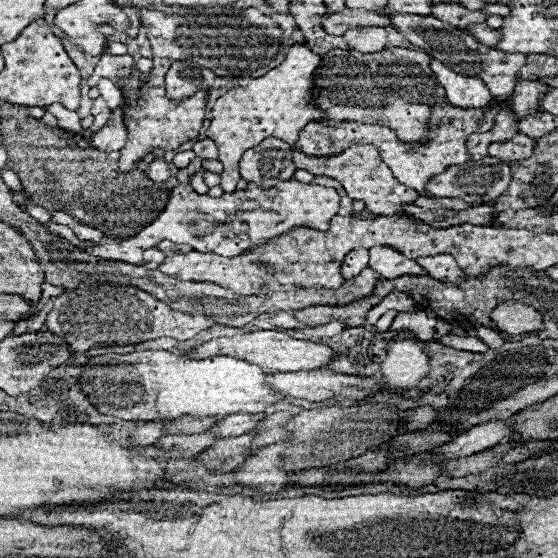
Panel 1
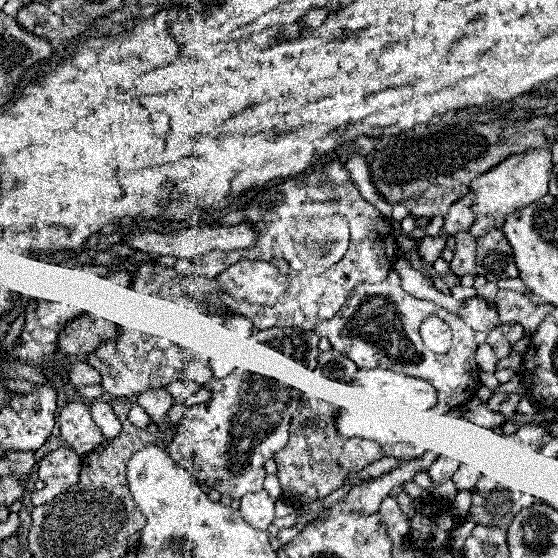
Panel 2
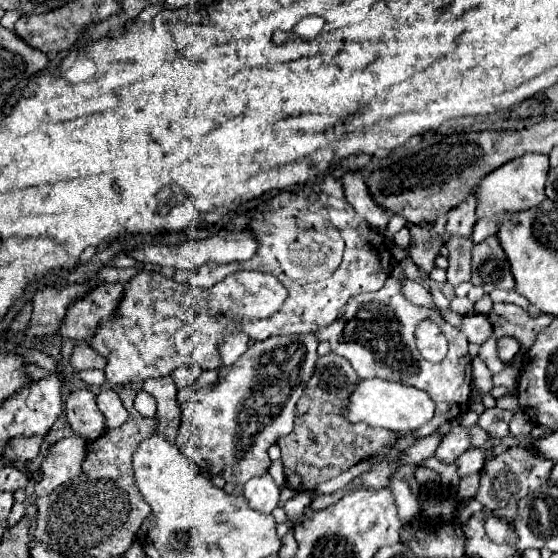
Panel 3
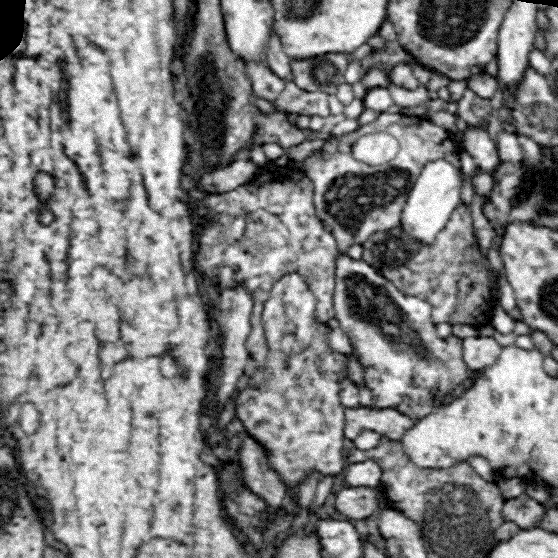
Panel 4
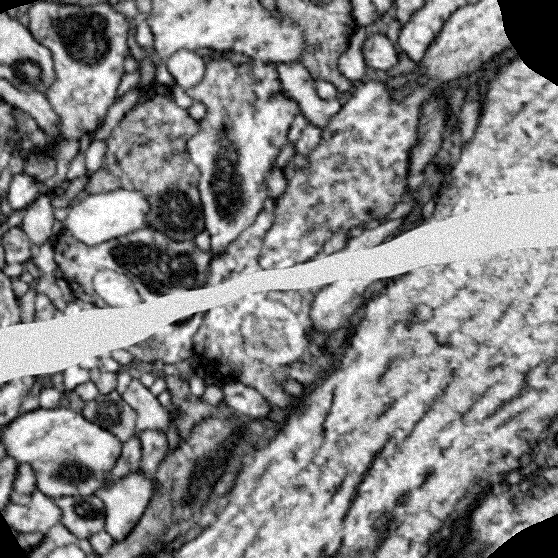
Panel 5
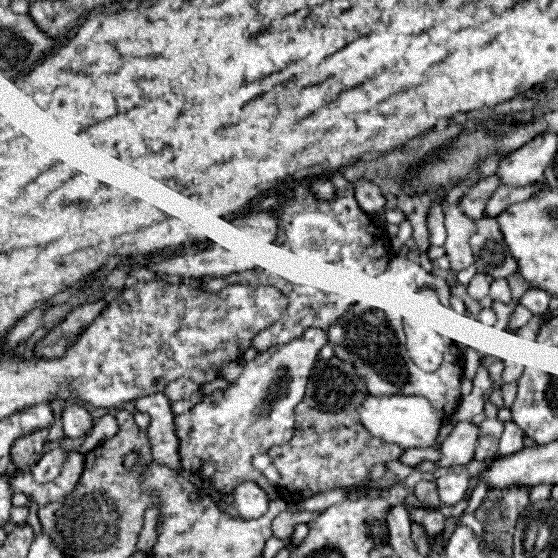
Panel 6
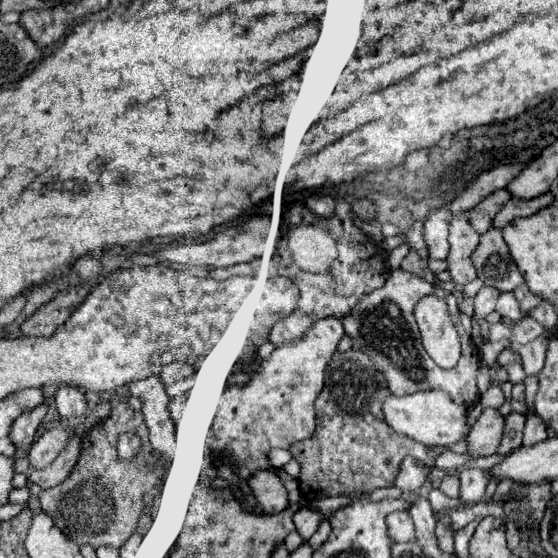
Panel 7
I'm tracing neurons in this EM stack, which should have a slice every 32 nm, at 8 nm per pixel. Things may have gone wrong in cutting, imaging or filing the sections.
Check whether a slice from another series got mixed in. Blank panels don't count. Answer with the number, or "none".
1

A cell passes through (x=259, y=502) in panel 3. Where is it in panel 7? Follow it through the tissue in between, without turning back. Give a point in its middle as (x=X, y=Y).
(x=271, y=493)

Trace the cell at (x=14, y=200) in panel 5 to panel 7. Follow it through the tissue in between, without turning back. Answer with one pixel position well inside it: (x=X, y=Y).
(x=473, y=481)

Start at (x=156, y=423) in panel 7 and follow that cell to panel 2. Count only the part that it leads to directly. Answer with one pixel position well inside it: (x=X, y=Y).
(x=158, y=403)

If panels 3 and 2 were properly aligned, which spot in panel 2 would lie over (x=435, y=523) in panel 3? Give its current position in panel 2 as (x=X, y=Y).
(x=428, y=542)

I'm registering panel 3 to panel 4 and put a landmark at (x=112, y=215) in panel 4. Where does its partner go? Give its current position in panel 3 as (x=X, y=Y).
(x=298, y=101)

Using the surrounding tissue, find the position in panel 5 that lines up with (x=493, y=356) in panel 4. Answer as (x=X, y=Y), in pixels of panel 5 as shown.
(x=176, y=54)

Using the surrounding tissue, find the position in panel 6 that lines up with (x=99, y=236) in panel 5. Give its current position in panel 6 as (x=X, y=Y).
(x=411, y=404)

